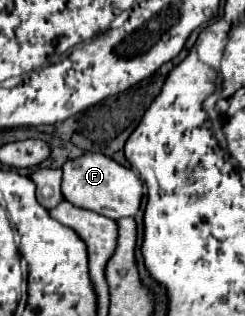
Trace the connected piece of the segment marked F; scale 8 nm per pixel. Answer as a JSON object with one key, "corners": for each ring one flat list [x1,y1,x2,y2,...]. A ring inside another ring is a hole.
{"corners":[[85,153,83,157,69,159,61,169,63,169,61,193,65,201,69,201,71,205,95,211,109,219,133,217,139,211,143,197,141,179,131,169,125,169,117,161,105,157,103,153]]}

